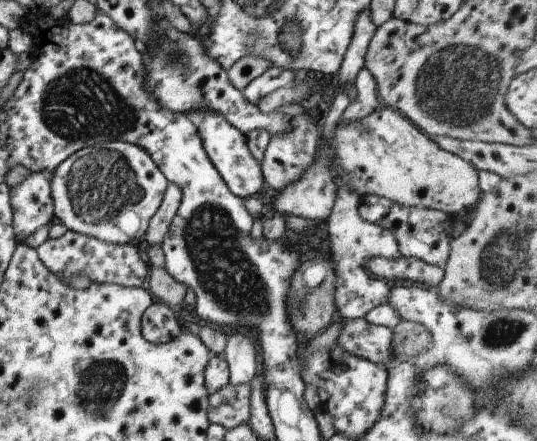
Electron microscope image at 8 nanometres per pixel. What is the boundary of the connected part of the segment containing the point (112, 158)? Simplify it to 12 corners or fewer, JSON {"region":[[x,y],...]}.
{"region":[[85,147],[52,174],[55,221],[114,245],[169,184],[144,147]]}

